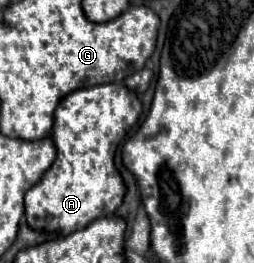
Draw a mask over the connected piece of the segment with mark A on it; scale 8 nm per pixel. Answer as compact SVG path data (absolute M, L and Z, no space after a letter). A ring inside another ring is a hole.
M99 84L71 92L61 100L53 120L57 158L43 178L25 194L29 228L67 236L97 218L109 218L121 206L125 184L115 168L115 150L137 124L141 100L123 84Z

